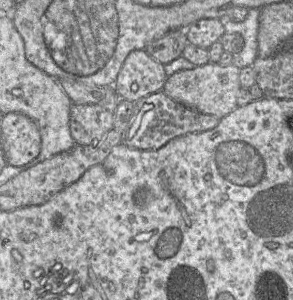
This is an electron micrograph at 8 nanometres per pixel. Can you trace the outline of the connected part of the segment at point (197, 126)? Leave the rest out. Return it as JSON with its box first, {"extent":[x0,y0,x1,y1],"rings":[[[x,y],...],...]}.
{"extent":[122,90,219,150],"rings":[[[162,90],[135,102],[135,111],[122,143],[131,148],[156,150],[182,135],[213,129],[219,121],[213,115],[200,113],[171,99]]]}

